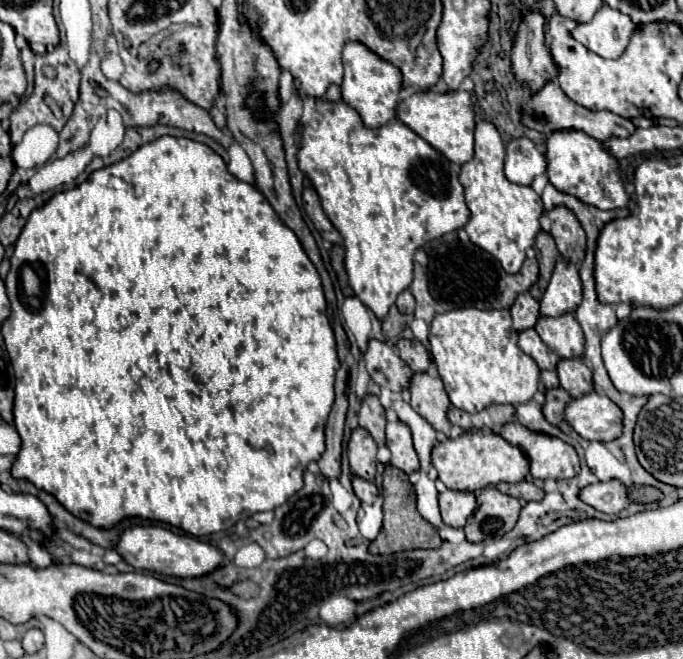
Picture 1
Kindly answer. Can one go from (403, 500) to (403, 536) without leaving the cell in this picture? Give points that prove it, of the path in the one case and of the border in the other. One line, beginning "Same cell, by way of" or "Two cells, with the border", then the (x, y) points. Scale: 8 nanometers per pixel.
Same cell, by way of (406, 519)

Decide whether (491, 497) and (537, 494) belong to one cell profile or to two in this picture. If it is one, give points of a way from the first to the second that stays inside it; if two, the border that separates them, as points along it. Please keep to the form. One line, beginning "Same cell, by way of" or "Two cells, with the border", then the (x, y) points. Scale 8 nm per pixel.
Two cells, with the border (496, 486), (498, 491), (510, 495), (510, 497), (515, 497), (524, 503)

